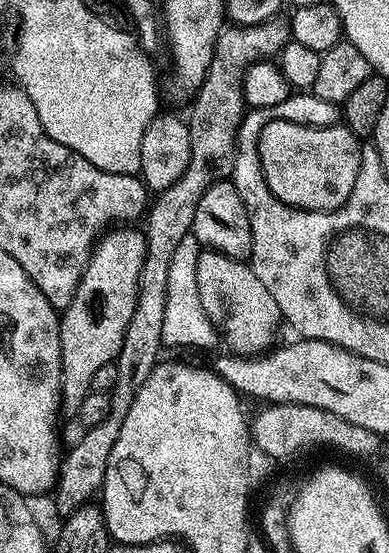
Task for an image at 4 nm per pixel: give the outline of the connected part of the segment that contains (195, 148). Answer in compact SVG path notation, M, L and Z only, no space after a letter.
M277 16L262 24L249 26L232 24L221 30L216 38L210 68L191 99L192 111L186 114L190 132L190 164L186 164L186 172L182 172L174 185L155 195L154 201L146 210L148 226L143 227L146 256L142 260L142 272L138 280L138 300L134 316L130 316L120 354L115 360L118 380L110 392L110 412L106 420L102 420L102 424L87 427L83 431L85 434L69 450L67 447L60 464L60 476L56 479L54 495L56 494L56 506L61 510L61 515L73 514L79 506L91 503L95 499L92 497L101 493L106 464L110 460L110 452L114 452L122 420L126 420L126 412L130 412L130 404L134 404L138 388L142 388L150 372L161 361L162 318L165 315L170 260L177 245L181 243L182 236L192 233L194 211L198 208L198 200L206 196L206 188L231 179L238 132L246 113L244 77L254 64L275 59L280 49L289 42L290 26L282 19L283 17Z

